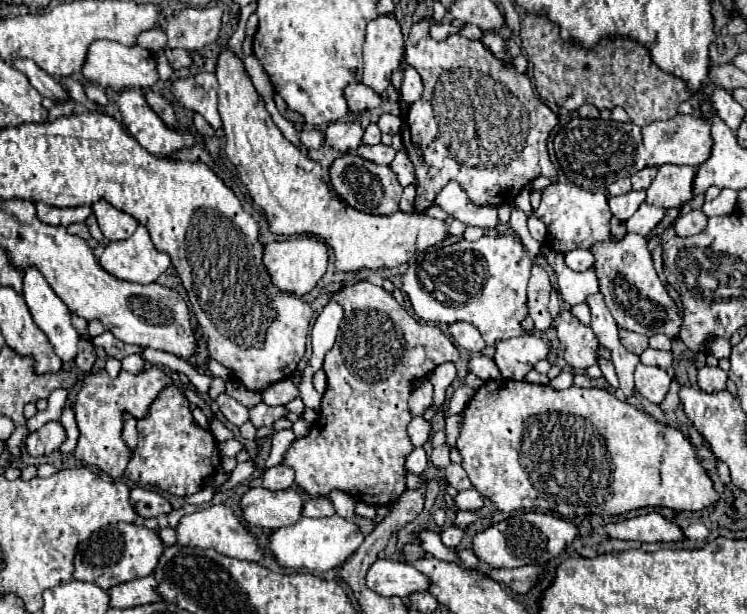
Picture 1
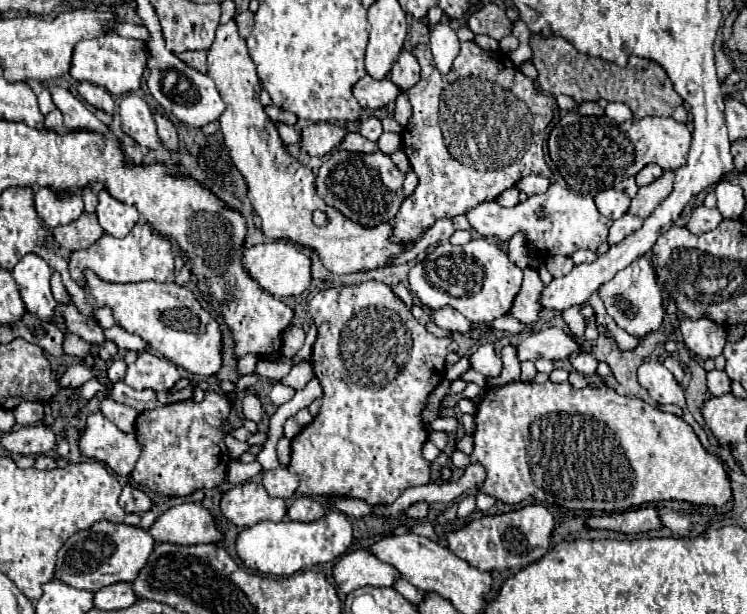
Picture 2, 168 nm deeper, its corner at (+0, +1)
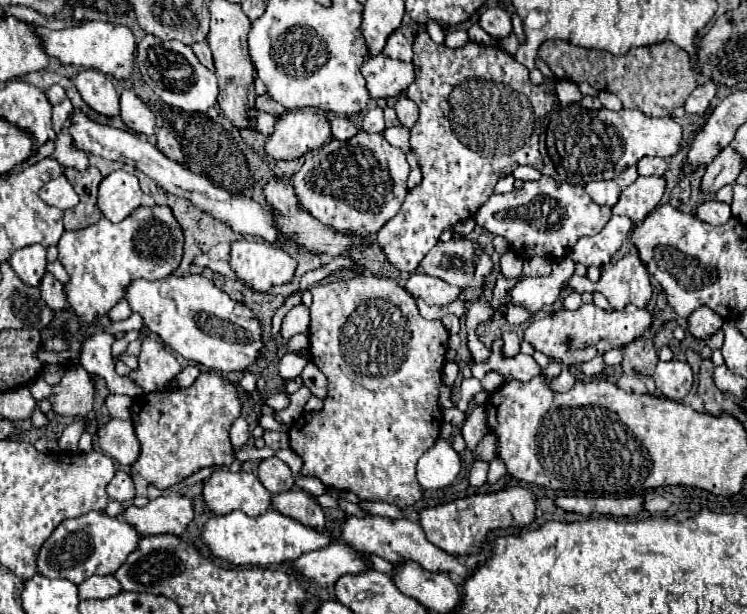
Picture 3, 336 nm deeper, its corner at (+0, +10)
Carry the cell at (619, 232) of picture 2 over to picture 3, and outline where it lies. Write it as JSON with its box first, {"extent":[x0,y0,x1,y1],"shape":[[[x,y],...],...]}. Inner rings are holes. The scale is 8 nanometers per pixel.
{"extent":[570,216,632,266],"shape":[[[612,216],[608,224],[596,236],[584,236],[576,242],[570,252],[574,262],[588,266],[606,266],[612,256],[620,250],[622,242],[626,240],[628,232],[632,230],[632,222],[626,216]]]}

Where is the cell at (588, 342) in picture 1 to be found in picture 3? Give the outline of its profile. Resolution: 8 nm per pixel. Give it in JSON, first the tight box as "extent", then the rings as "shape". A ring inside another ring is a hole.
{"extent":[580,356,606,376],"shape":[[[600,356],[588,360],[588,362],[584,362],[584,364],[580,366],[580,370],[582,370],[586,376],[598,376],[598,374],[604,372],[604,368],[606,368],[606,364],[600,364]]]}

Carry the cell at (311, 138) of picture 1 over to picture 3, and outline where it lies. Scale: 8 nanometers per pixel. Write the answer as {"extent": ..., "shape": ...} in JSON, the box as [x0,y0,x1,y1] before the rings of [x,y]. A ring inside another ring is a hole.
{"extent":[254,114,276,136],"shape":[[[256,114],[254,130],[260,132],[262,136],[270,136],[274,130],[274,122],[276,122],[276,116],[272,116],[272,114]]]}

